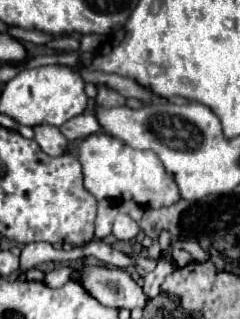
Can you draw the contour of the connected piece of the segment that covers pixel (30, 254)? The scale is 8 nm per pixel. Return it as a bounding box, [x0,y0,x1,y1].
[20,241,92,271]

